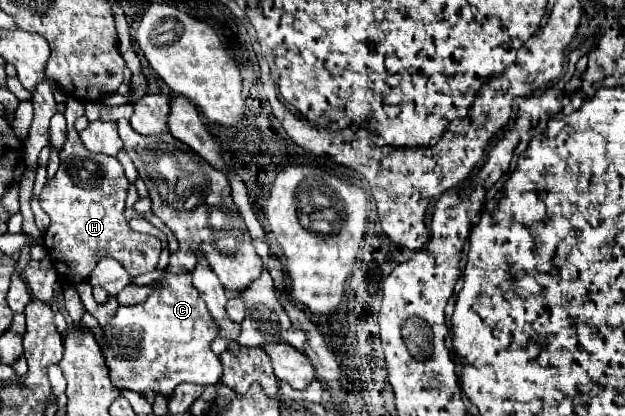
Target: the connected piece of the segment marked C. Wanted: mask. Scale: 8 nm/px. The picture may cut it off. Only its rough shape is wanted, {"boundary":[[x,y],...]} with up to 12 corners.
{"boundary":[[164,270],[102,328],[116,388],[220,382],[192,274]]}

